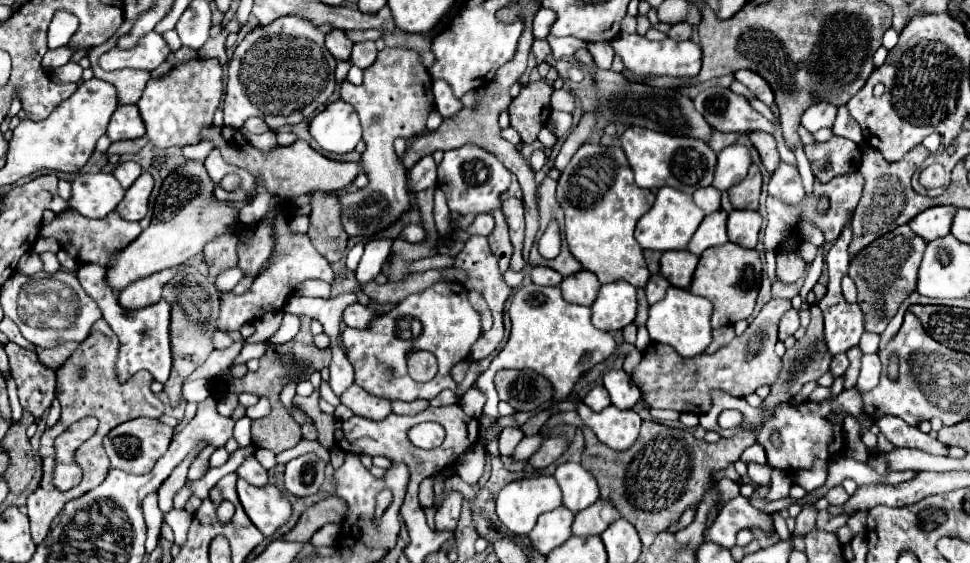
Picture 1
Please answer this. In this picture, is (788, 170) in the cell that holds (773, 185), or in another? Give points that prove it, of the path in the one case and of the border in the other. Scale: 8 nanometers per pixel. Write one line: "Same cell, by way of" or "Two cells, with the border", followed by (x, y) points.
Same cell, by way of (780, 178)

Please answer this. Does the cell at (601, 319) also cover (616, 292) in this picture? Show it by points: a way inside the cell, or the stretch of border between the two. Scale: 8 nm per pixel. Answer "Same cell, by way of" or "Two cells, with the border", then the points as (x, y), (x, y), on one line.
Same cell, by way of (607, 304)

